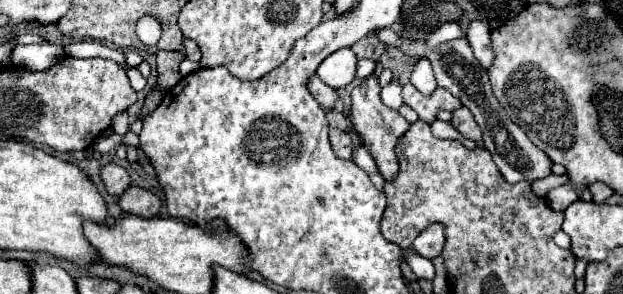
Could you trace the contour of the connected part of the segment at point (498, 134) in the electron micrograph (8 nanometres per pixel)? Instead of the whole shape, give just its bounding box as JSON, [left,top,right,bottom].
[374,29,550,183]

